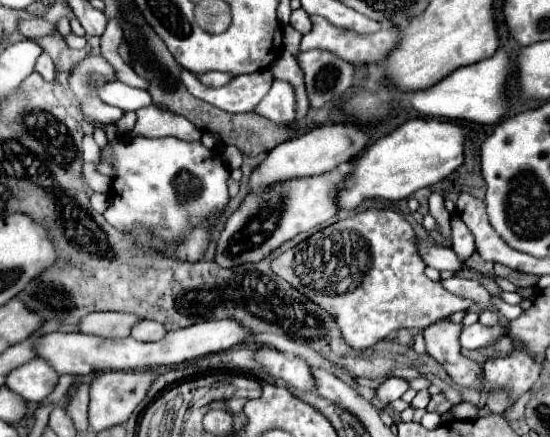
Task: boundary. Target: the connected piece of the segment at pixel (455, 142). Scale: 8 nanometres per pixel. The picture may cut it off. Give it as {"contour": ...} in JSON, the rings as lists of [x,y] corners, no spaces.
{"contour":[[[410,119],[390,135],[378,139],[354,161],[354,171],[346,179],[348,187],[338,193],[340,209],[356,209],[364,199],[406,199],[422,187],[436,185],[464,163],[466,135],[460,125],[438,119]]]}

